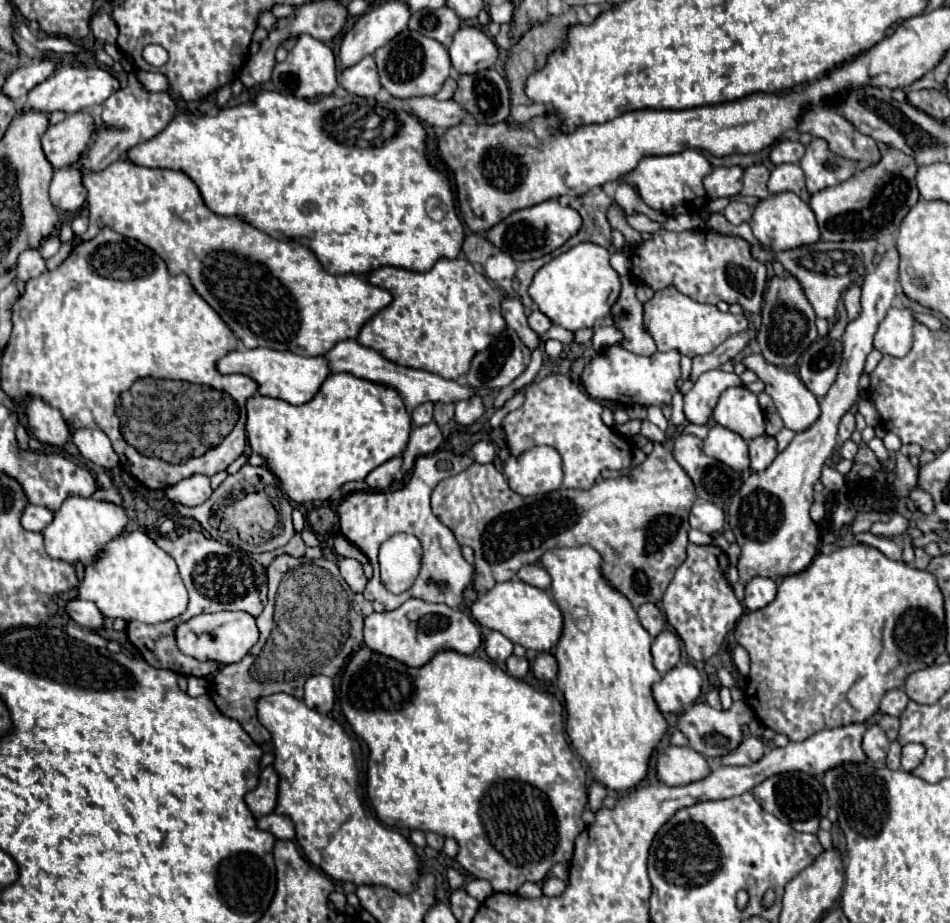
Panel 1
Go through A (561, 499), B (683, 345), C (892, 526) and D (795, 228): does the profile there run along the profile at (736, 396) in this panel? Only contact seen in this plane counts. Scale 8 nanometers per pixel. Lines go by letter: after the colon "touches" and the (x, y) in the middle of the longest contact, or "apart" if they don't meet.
A: apart
B: apart
C: apart
D: apart

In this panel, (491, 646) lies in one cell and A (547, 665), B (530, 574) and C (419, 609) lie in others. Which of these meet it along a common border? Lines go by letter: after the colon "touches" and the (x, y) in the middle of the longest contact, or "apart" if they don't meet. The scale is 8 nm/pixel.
A: apart
B: apart
C: touches (482, 640)

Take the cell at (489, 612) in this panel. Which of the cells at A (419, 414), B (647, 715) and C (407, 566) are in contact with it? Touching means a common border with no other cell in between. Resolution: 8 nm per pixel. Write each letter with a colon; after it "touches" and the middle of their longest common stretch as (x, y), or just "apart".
A: apart
B: touches (561, 616)
C: apart

